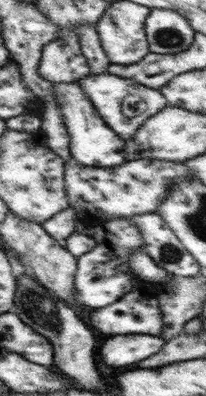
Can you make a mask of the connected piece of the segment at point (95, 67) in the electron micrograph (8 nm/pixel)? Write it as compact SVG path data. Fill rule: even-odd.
M82 24L82 26L76 27L78 28L76 33L79 33L82 53L88 62L89 75L107 73L110 62L102 49L97 29L93 24Z

